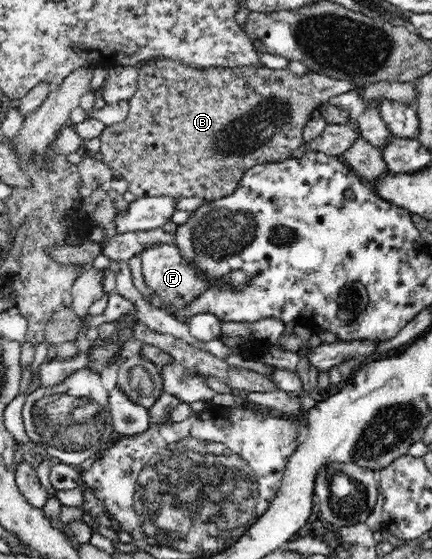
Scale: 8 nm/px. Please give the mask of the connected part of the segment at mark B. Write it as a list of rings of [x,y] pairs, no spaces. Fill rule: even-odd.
[[[160,58],[152,60],[150,63],[142,64],[139,67],[139,87],[135,95],[129,102],[129,116],[123,121],[106,126],[100,135],[100,152],[103,154],[103,162],[112,169],[114,177],[122,177],[128,183],[128,190],[137,198],[157,197],[157,196],[176,196],[182,197],[199,197],[211,201],[217,198],[224,198],[231,195],[239,186],[241,178],[244,177],[245,171],[253,166],[280,162],[291,158],[291,153],[304,145],[303,131],[307,123],[307,113],[310,115],[321,103],[328,101],[331,97],[347,93],[351,89],[356,89],[355,82],[349,80],[340,80],[323,74],[315,73],[309,70],[306,74],[299,77],[287,69],[258,69],[251,67],[193,67],[177,60]]]

